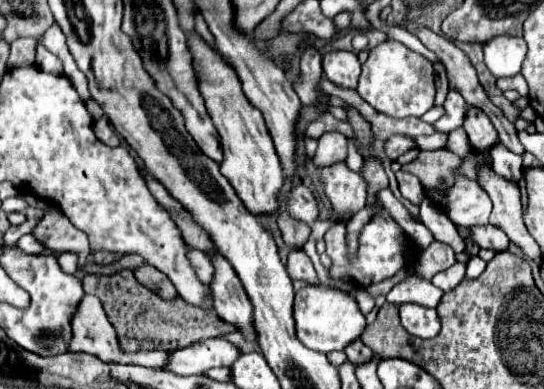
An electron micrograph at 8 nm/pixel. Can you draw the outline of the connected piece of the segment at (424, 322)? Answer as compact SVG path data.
M403 304L399 306L401 324L405 330L419 338L433 338L439 334L439 316L433 308L425 308L419 304Z

